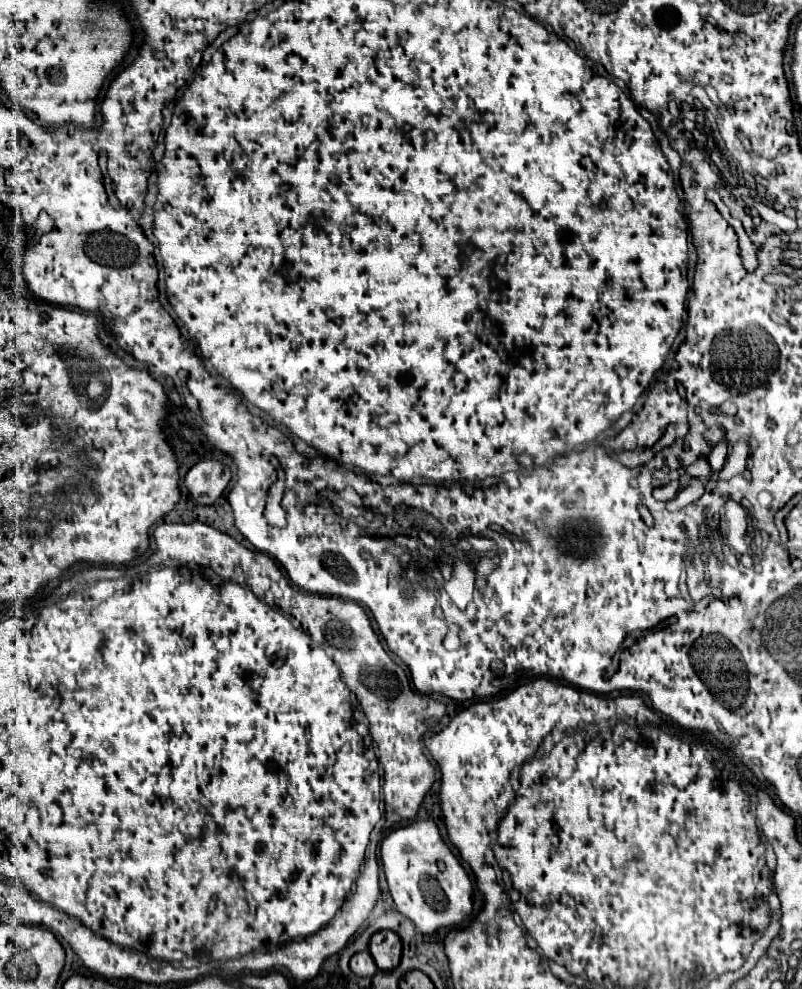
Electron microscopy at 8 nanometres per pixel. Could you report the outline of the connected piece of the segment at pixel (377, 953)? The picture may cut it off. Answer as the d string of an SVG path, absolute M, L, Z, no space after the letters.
M380 930L370 938L370 954L378 968L396 968L402 954L402 940L392 930Z

